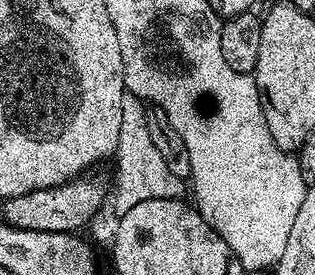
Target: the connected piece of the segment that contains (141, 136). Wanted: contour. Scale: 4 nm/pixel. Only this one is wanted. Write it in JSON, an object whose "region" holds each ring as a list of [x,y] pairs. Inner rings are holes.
{"region":[[[126,95],[123,102],[122,127],[119,128],[119,141],[113,157],[115,164],[115,190],[111,192],[111,206],[116,215],[126,214],[146,200],[155,199],[182,199],[187,192],[184,179],[171,176],[170,168],[163,156],[159,156],[158,149],[148,135],[149,114],[145,104],[133,95]],[[185,192],[185,194],[184,194]]]}

